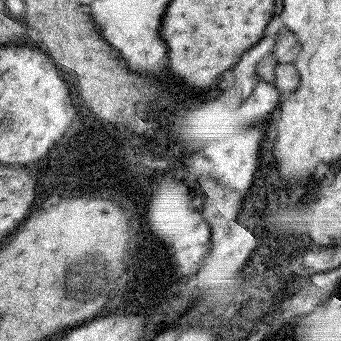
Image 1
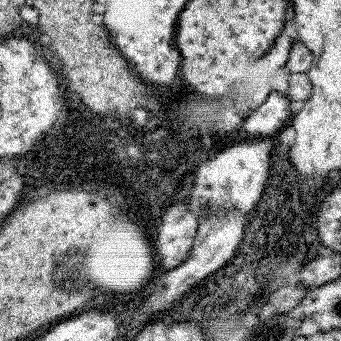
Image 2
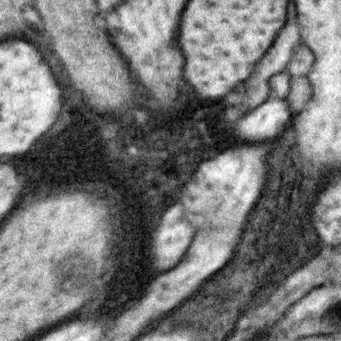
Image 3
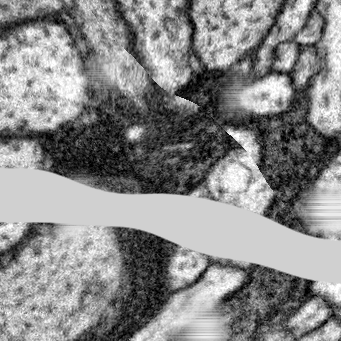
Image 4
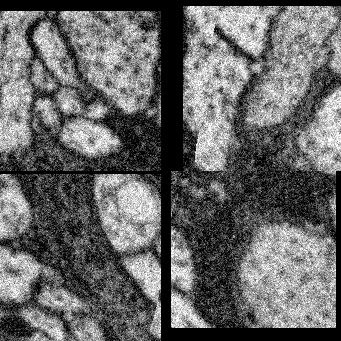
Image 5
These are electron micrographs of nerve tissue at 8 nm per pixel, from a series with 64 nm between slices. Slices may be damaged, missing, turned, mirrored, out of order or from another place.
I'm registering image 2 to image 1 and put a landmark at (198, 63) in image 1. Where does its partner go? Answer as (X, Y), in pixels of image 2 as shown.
(210, 71)

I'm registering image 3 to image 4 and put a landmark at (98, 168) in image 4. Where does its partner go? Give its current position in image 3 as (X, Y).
(73, 176)

